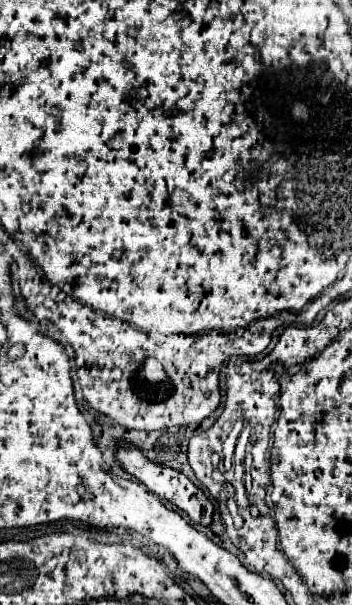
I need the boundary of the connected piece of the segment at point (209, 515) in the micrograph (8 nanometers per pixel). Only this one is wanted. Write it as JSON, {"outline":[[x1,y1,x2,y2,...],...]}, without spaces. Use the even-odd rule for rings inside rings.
{"outline":[[123,443,123,445,119,447,117,459,121,461,121,465,123,465,133,477,137,477,145,487,149,487,149,491,153,491,153,493,159,495,161,499,173,503,173,505,179,507,181,511,185,511,193,523,199,523,199,525,203,525,203,527,211,527,211,523,213,523,213,505,211,505,211,501,209,501,209,499,205,497,205,493,203,493,201,489,197,489,183,473,179,473,179,471,171,469,171,467,163,467,163,465,155,465,155,463,147,461,145,455,143,455,137,447,133,447,133,445,129,445,129,443]]}

